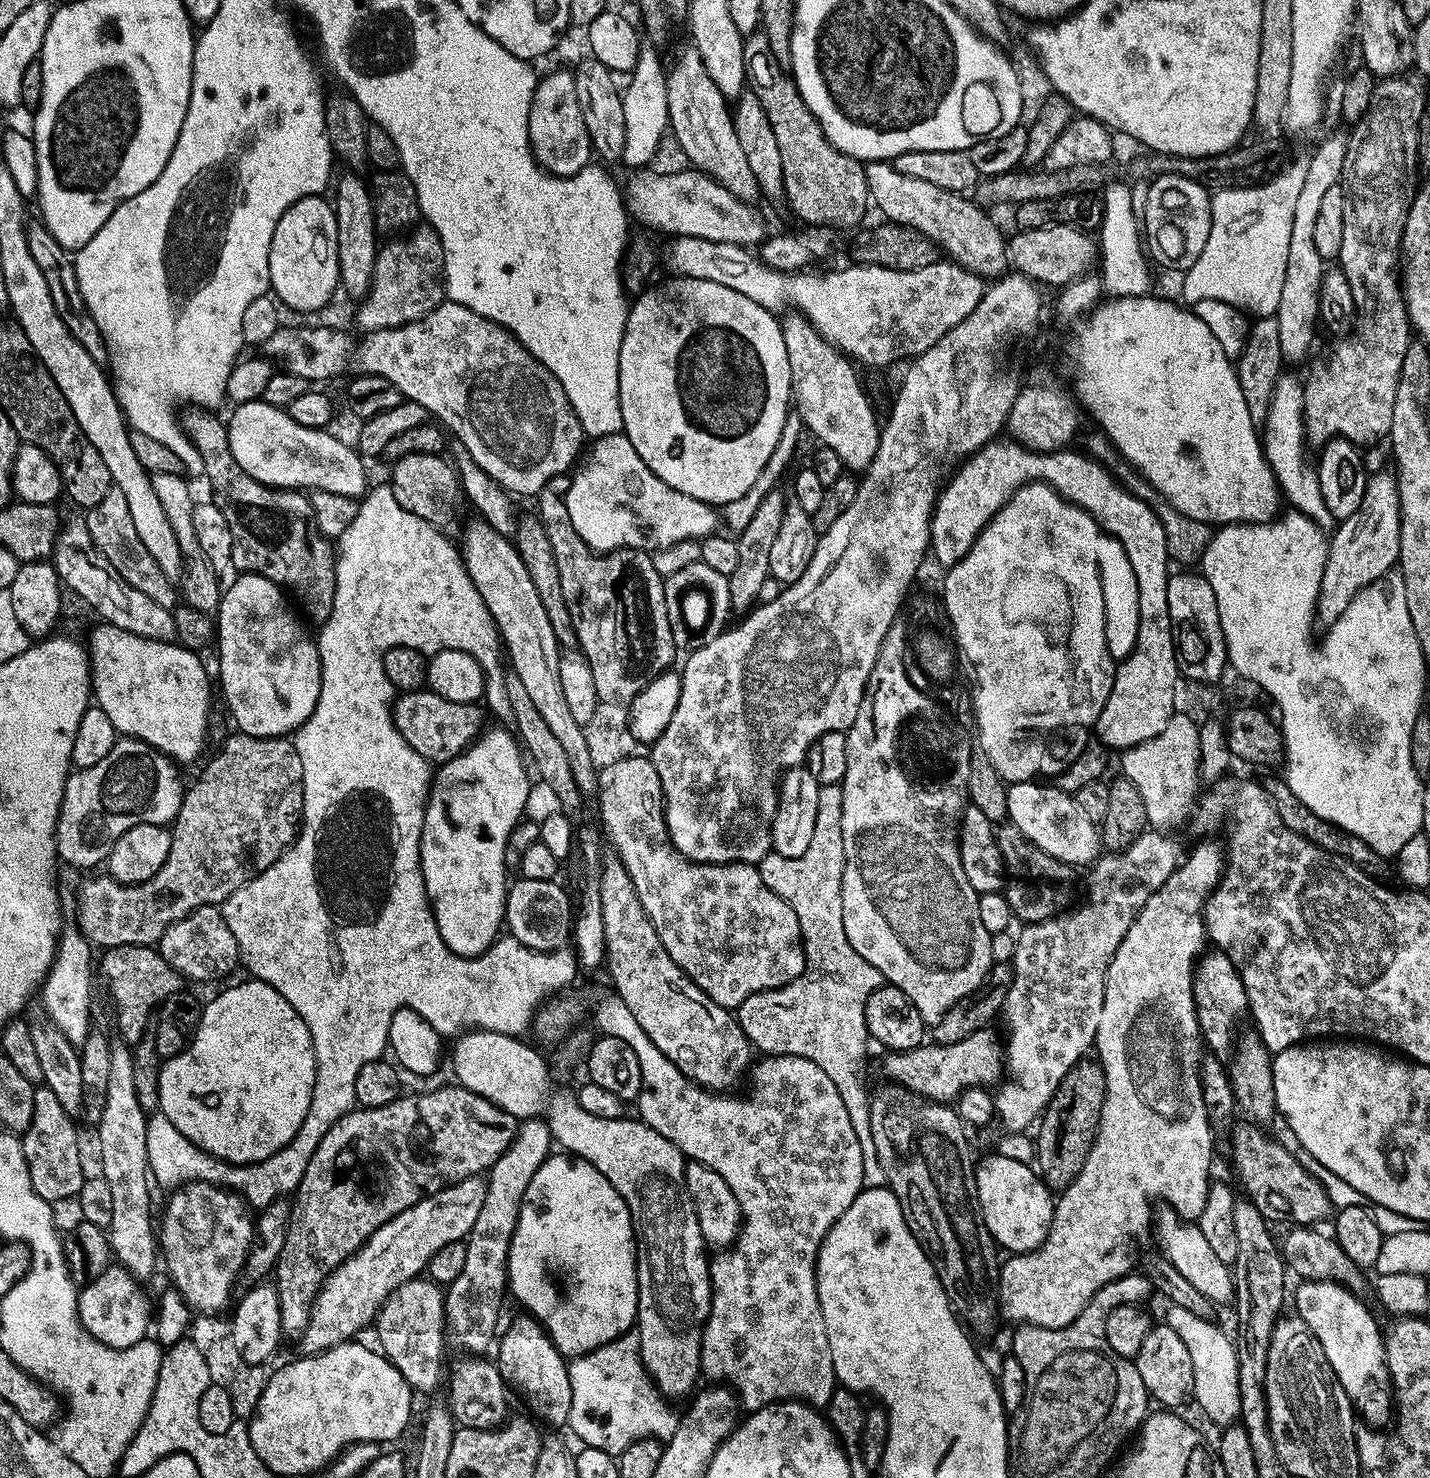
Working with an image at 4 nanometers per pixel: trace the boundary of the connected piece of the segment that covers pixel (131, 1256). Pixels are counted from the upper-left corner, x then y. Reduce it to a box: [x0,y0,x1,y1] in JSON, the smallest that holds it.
[98,1042,158,1277]

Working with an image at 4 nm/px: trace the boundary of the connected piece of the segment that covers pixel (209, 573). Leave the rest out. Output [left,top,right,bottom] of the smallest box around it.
[152,473,222,614]

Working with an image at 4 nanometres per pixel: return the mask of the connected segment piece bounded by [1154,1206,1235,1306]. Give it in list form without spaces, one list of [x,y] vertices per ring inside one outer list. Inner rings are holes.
[[[1167,1206],[1161,1208],[1157,1214],[1155,1211],[1154,1220],[1158,1222],[1156,1234],[1162,1246],[1163,1255],[1177,1268],[1181,1276],[1187,1279],[1191,1285],[1195,1286],[1200,1293],[1214,1302],[1215,1305],[1222,1306],[1231,1303],[1235,1297],[1235,1279],[1230,1266],[1214,1253],[1210,1248],[1210,1242],[1203,1237],[1199,1225],[1191,1221],[1184,1221],[1180,1215]]]

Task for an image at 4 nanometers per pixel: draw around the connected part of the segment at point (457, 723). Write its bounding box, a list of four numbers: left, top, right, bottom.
[391,688,482,766]

